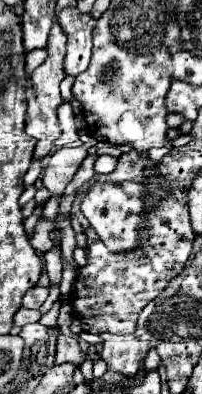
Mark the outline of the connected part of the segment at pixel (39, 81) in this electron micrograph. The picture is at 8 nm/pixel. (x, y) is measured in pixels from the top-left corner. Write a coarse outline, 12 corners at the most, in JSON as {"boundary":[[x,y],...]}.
{"boundary":[[55,22],[27,90],[27,134],[43,160],[59,138],[65,40]]}

